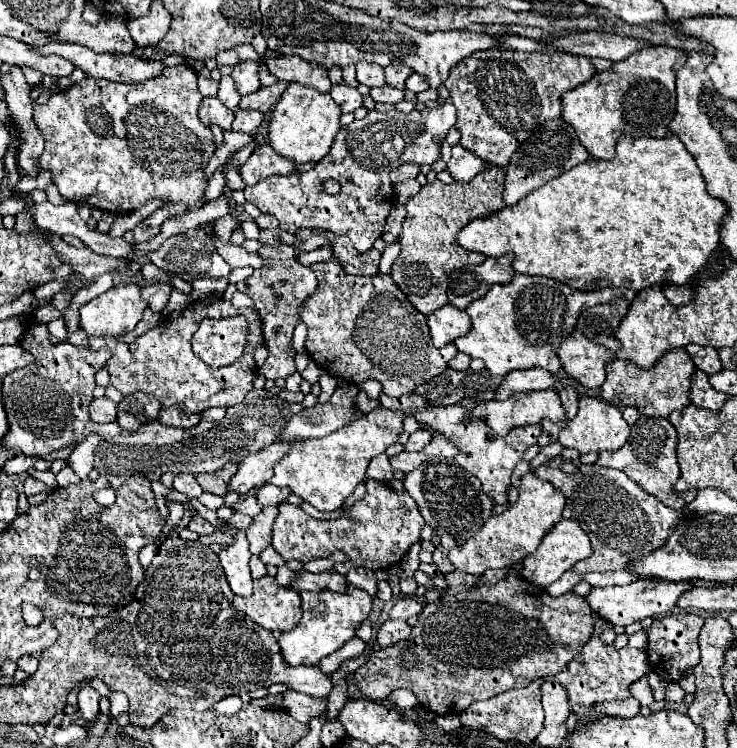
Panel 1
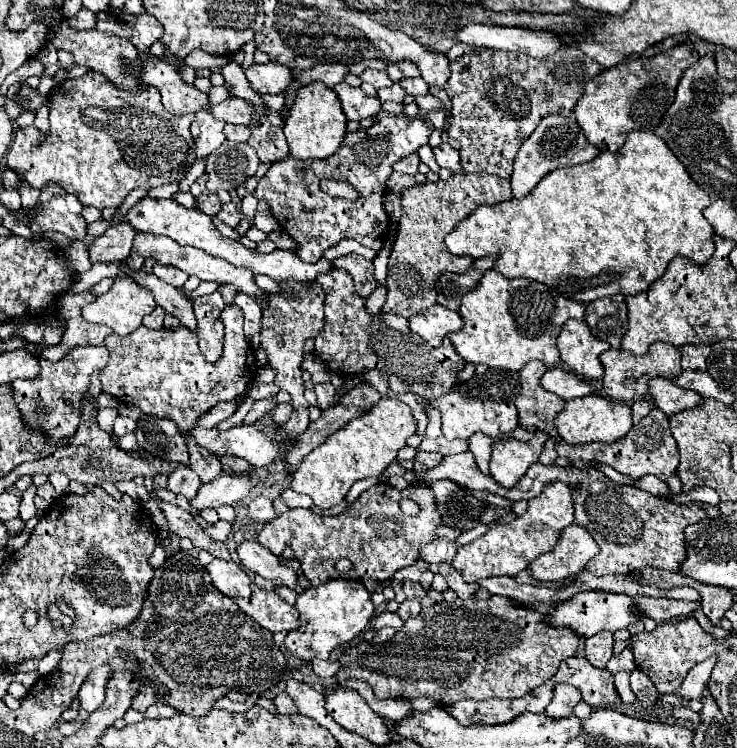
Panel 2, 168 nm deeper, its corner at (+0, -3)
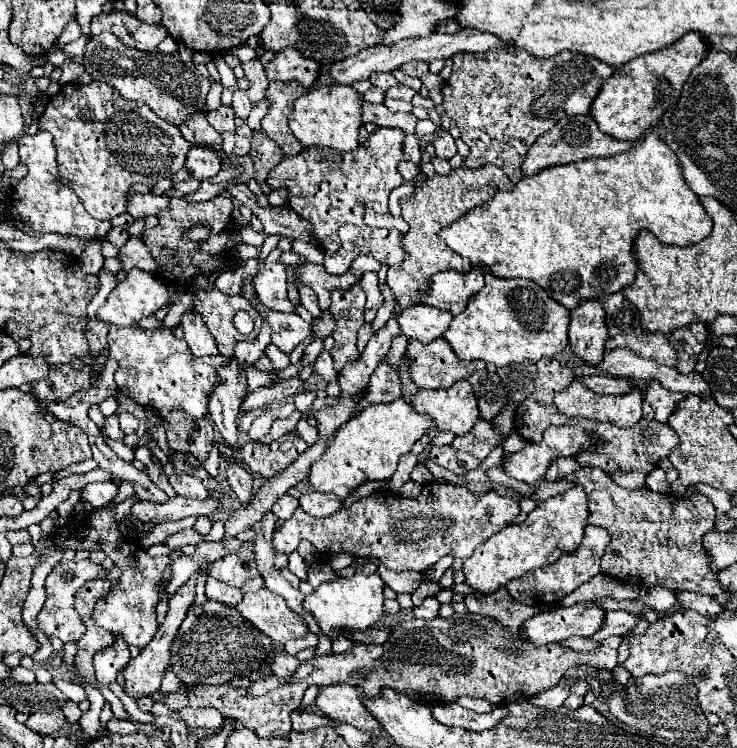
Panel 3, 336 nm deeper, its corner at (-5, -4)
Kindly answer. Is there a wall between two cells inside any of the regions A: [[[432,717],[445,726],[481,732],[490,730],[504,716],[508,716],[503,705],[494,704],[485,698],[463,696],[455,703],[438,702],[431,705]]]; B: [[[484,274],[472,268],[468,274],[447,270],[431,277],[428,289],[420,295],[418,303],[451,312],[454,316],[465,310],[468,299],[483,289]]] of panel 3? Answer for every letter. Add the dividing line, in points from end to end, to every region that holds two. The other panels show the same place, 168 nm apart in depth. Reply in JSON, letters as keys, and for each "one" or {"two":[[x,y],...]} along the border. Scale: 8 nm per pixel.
{"A":{"two":[[455,703],[478,713],[486,713],[500,705]]},"B":"one"}

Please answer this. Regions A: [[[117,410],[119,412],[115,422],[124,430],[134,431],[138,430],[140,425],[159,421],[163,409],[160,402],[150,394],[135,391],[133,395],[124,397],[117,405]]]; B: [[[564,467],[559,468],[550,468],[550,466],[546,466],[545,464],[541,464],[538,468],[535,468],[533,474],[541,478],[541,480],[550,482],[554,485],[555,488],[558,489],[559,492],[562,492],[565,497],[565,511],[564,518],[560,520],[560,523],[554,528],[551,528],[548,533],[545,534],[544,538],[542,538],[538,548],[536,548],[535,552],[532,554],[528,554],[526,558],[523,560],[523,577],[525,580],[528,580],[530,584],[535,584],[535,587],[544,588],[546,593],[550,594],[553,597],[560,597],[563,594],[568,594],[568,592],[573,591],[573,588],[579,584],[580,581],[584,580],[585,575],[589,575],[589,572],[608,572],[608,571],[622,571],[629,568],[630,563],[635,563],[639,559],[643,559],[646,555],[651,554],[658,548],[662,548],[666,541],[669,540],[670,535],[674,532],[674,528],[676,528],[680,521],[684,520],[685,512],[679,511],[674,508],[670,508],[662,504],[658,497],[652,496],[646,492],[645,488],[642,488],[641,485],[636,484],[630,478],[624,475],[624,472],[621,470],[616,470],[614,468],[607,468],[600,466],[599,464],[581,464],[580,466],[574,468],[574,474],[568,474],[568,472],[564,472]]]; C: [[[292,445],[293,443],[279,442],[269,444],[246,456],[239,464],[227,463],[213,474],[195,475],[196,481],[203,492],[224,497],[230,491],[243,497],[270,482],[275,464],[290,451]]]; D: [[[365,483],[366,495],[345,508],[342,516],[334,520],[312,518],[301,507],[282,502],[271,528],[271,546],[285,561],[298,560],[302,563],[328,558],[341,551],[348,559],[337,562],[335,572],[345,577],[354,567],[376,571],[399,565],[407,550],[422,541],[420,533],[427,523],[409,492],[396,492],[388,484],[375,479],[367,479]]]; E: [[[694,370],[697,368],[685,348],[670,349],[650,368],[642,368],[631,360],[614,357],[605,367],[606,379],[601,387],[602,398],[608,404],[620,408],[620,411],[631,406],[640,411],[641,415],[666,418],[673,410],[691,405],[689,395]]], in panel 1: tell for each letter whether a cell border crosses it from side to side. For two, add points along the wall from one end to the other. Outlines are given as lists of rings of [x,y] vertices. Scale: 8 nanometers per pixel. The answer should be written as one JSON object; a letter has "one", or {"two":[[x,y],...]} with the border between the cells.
{"A":{"two":[[119,411],[127,411],[141,424]]},"B":{"two":[[564,518],[572,519],[586,534],[592,551],[590,555],[575,563],[545,589]]},"C":{"two":[[237,464],[237,469],[226,485],[227,490]]},"D":"one","E":"one"}

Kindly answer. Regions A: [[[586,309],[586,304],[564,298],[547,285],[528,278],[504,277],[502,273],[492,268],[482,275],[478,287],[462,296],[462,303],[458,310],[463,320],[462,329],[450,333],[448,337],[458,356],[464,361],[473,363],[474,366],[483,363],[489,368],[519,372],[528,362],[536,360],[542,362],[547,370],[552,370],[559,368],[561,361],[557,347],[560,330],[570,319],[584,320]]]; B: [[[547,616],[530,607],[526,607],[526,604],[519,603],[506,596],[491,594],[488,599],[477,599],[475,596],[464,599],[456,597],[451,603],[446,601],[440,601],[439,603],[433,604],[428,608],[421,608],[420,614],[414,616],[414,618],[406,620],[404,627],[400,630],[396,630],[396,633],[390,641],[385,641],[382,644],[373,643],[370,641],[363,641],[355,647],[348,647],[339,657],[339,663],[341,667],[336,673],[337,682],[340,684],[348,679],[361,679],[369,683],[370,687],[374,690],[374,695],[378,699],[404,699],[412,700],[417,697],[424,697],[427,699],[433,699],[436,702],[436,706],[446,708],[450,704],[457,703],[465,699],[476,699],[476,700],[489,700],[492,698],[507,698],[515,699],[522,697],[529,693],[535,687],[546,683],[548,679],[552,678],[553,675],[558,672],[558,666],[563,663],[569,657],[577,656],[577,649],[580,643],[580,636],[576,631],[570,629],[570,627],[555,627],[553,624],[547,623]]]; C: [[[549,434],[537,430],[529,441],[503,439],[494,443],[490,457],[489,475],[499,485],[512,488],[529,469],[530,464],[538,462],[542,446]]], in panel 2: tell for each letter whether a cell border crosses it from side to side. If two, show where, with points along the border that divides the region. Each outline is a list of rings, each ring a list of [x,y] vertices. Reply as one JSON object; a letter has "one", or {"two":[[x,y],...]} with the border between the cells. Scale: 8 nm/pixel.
{"A":"one","B":"one","C":"one"}

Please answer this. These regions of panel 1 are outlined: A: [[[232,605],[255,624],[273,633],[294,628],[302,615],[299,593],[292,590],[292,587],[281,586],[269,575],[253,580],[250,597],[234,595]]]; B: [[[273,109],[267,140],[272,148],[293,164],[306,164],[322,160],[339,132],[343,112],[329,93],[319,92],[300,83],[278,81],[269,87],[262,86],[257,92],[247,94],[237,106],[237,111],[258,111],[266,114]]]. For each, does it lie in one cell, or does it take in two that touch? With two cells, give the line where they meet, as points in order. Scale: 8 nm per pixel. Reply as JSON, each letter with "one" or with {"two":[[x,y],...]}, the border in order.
{"A":"one","B":{"two":[[288,83],[281,96],[273,108]]}}

